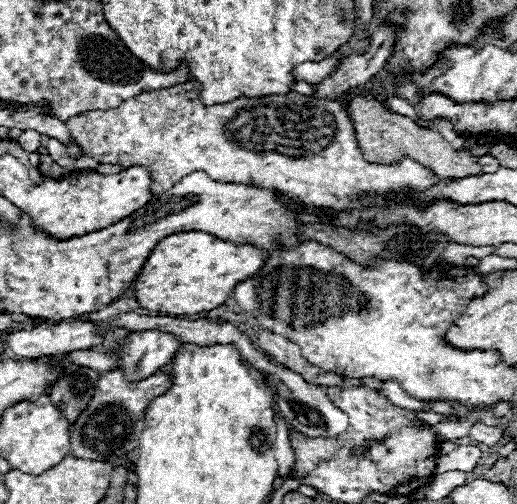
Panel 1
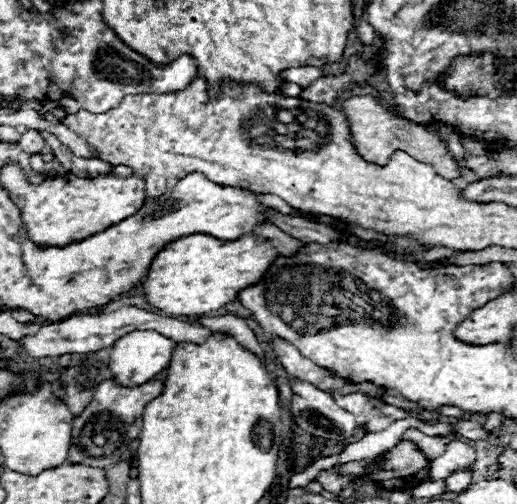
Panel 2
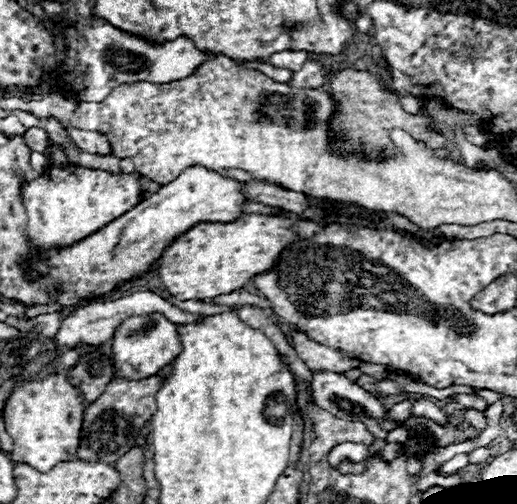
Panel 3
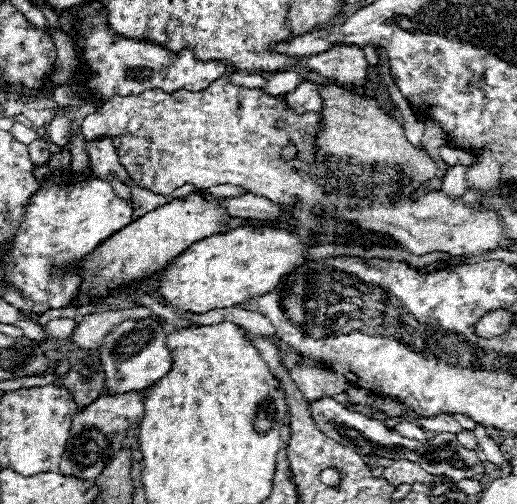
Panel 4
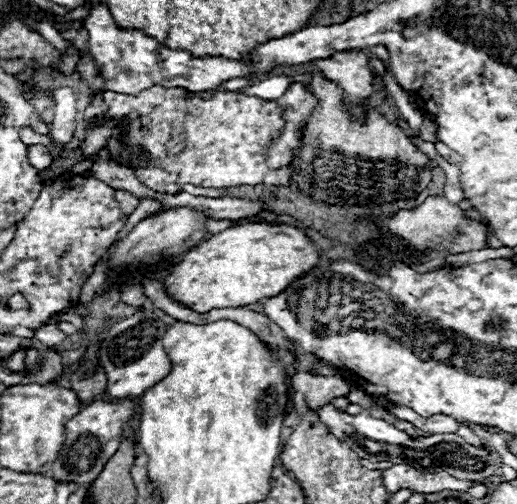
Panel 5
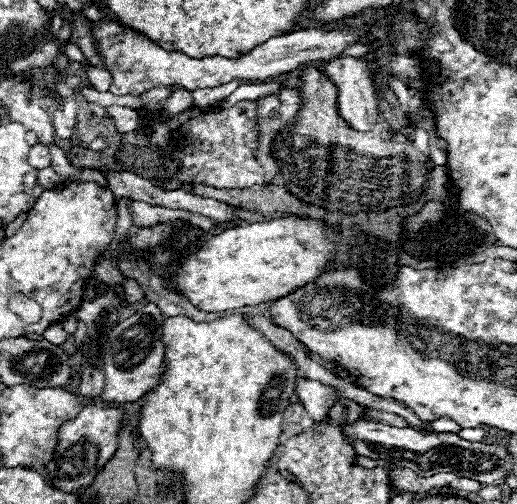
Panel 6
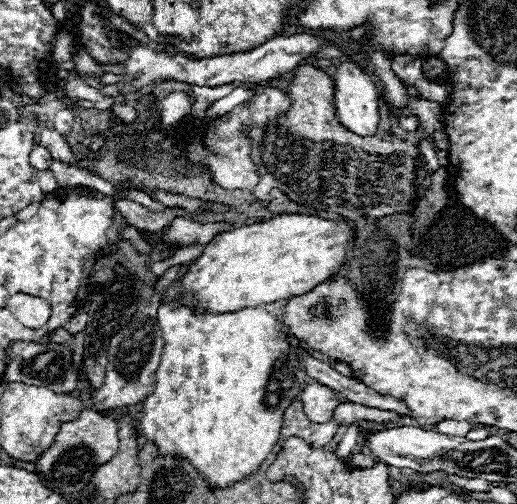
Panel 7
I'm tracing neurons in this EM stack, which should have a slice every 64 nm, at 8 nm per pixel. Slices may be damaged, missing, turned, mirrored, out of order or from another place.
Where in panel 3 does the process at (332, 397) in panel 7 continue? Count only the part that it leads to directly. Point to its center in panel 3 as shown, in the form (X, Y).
(319, 357)

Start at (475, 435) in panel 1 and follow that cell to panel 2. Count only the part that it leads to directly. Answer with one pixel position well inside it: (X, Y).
(470, 430)

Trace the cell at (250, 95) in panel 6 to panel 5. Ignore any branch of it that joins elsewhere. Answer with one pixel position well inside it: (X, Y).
(271, 89)

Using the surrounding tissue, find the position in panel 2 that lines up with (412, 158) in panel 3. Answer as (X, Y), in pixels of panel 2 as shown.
(411, 182)

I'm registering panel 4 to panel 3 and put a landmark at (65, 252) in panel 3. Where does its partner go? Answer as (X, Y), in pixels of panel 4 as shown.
(60, 260)

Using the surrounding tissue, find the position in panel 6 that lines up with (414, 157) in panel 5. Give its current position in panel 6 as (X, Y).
(414, 157)

